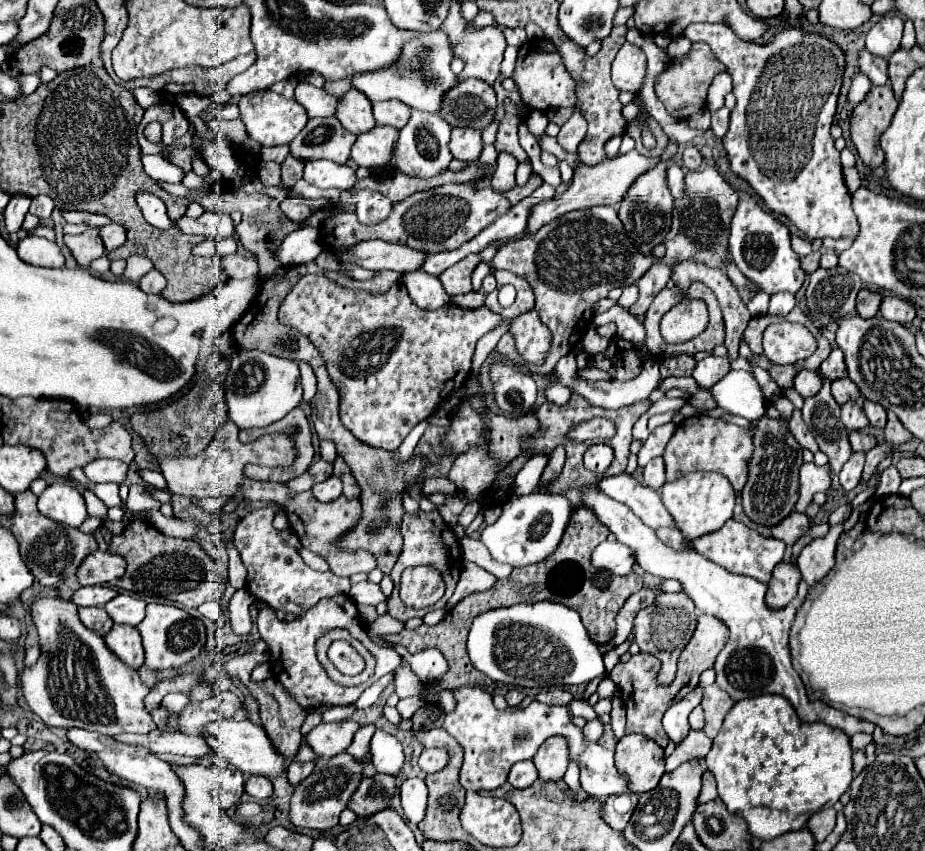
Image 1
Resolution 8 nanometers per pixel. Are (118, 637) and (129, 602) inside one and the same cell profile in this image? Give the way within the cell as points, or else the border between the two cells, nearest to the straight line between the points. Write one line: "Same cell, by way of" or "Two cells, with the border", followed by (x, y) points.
Two cells, with the border (113, 624), (131, 625), (132, 627), (136, 626)

